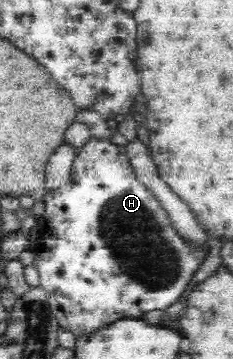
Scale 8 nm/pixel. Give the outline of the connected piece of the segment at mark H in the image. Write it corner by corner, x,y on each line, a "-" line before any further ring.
77,121
68,126
64,142
76,154
72,179
44,196
46,207
39,241
32,247
35,251
32,265
39,271
40,288
46,293
60,327
77,335
175,304
208,257
207,243
192,242
179,233
160,198
135,178
126,147
113,144
110,139
92,137
86,124

